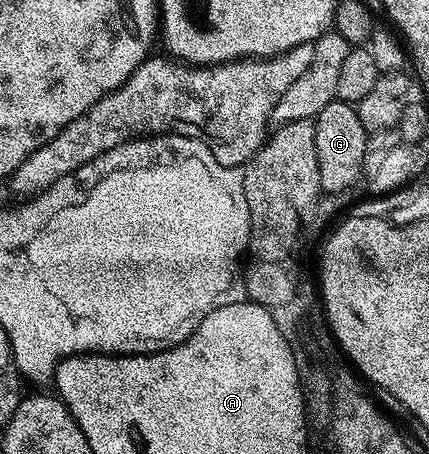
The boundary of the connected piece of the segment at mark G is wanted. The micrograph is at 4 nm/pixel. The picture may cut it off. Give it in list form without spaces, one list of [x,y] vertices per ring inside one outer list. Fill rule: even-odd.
[[[334,99],[315,116],[315,137],[317,138],[317,170],[321,170],[321,186],[324,193],[346,193],[346,188],[351,188],[355,183],[360,183],[364,175],[364,167],[369,159],[367,150],[368,128],[363,125],[359,117],[358,107],[348,104],[347,101]]]

